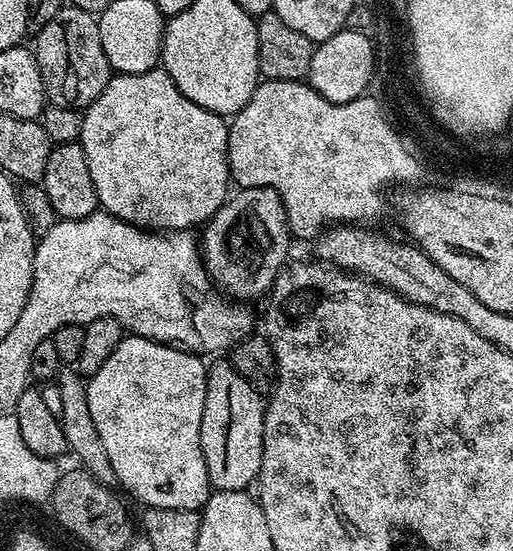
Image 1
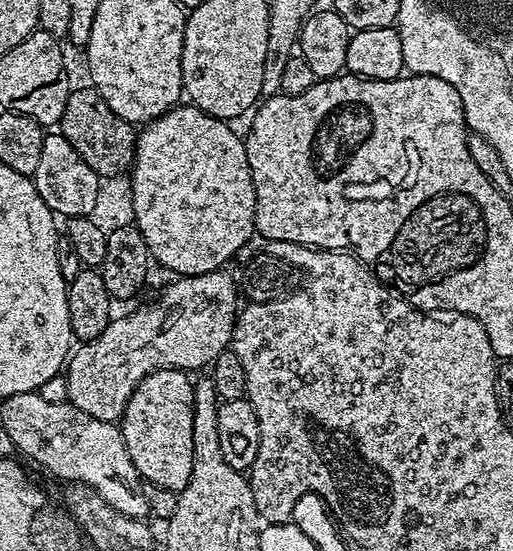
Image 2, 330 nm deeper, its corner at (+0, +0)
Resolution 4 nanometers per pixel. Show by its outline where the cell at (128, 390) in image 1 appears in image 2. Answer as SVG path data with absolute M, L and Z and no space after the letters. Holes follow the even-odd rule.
M171 368L152 372L130 394L124 414L118 421L126 450L138 470L140 479L180 493L190 482L194 458L194 390L193 377L187 371Z

